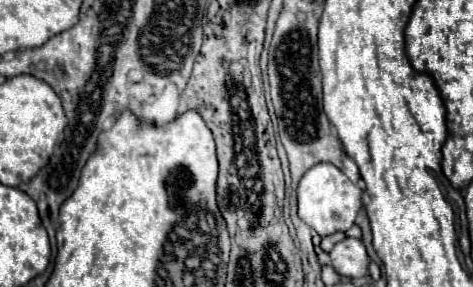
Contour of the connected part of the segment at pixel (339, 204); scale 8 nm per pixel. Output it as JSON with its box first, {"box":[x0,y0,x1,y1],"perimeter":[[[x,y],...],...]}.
{"box":[298,163,362,237],"perimeter":[[[318,163],[300,179],[298,185],[298,215],[316,229],[322,237],[336,231],[348,231],[362,209],[362,191],[332,163]]]}

